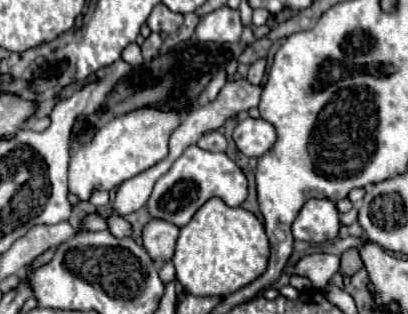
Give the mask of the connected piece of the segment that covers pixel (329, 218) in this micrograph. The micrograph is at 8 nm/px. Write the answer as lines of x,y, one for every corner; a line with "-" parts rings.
312,198
298,212
292,224
292,236
296,240
320,244
332,240
338,234
338,228
340,220
336,206
326,198

